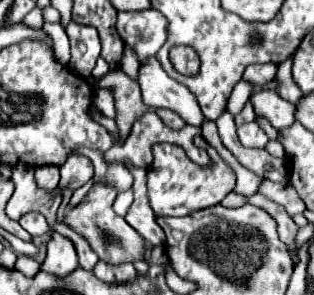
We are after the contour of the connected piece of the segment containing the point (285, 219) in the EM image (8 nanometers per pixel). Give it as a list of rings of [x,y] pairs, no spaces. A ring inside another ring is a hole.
[[[255,194],[255,196],[251,196],[251,198],[249,198],[249,204],[255,204],[255,206],[259,206],[259,208],[263,208],[265,212],[269,212],[271,218],[277,222],[279,238],[281,238],[287,246],[293,244],[293,238],[295,238],[295,234],[297,234],[297,226],[295,226],[295,222],[291,220],[291,216],[285,212],[283,206],[271,202],[271,200],[265,198],[263,194]]]

